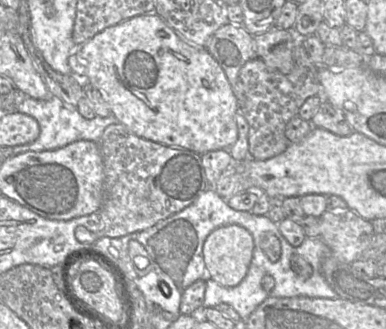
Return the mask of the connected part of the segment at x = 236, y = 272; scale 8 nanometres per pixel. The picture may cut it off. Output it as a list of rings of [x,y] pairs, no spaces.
[[[230,225],[217,228],[203,246],[206,278],[225,288],[236,287],[248,273],[253,252],[253,237],[244,227]]]

